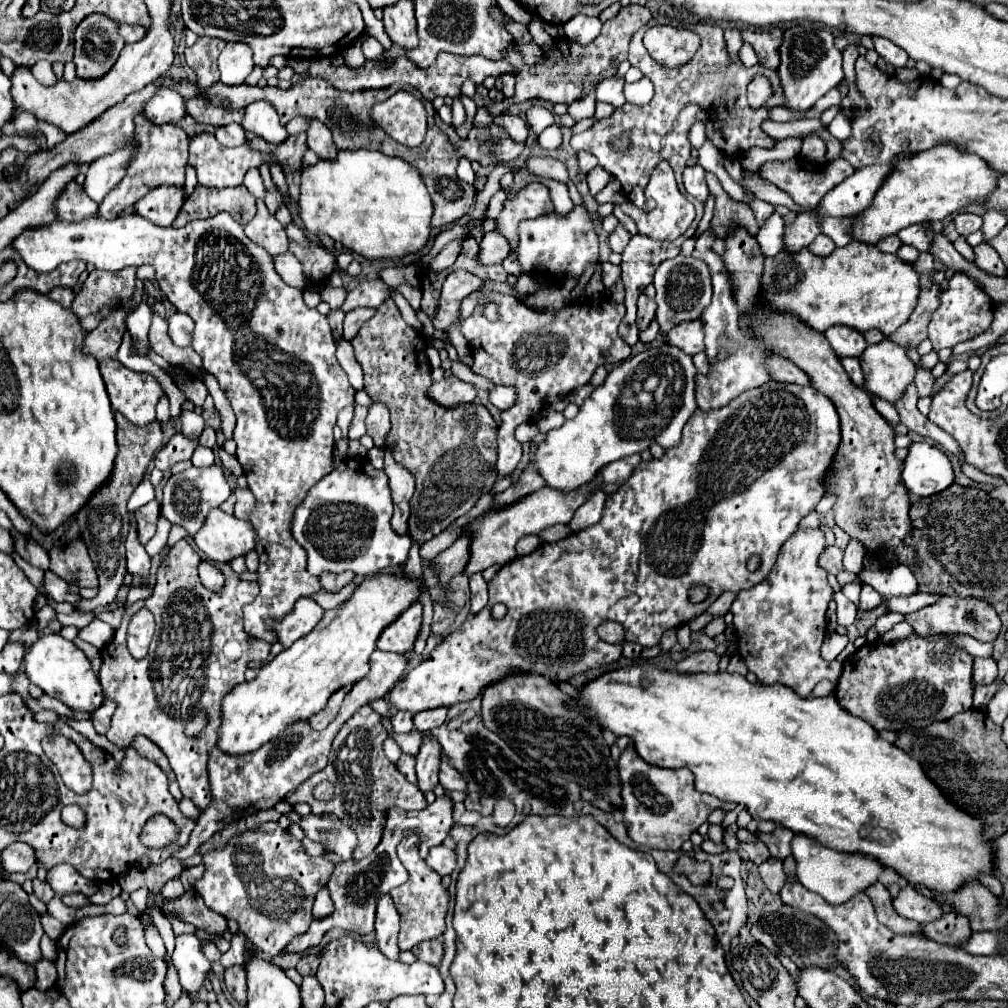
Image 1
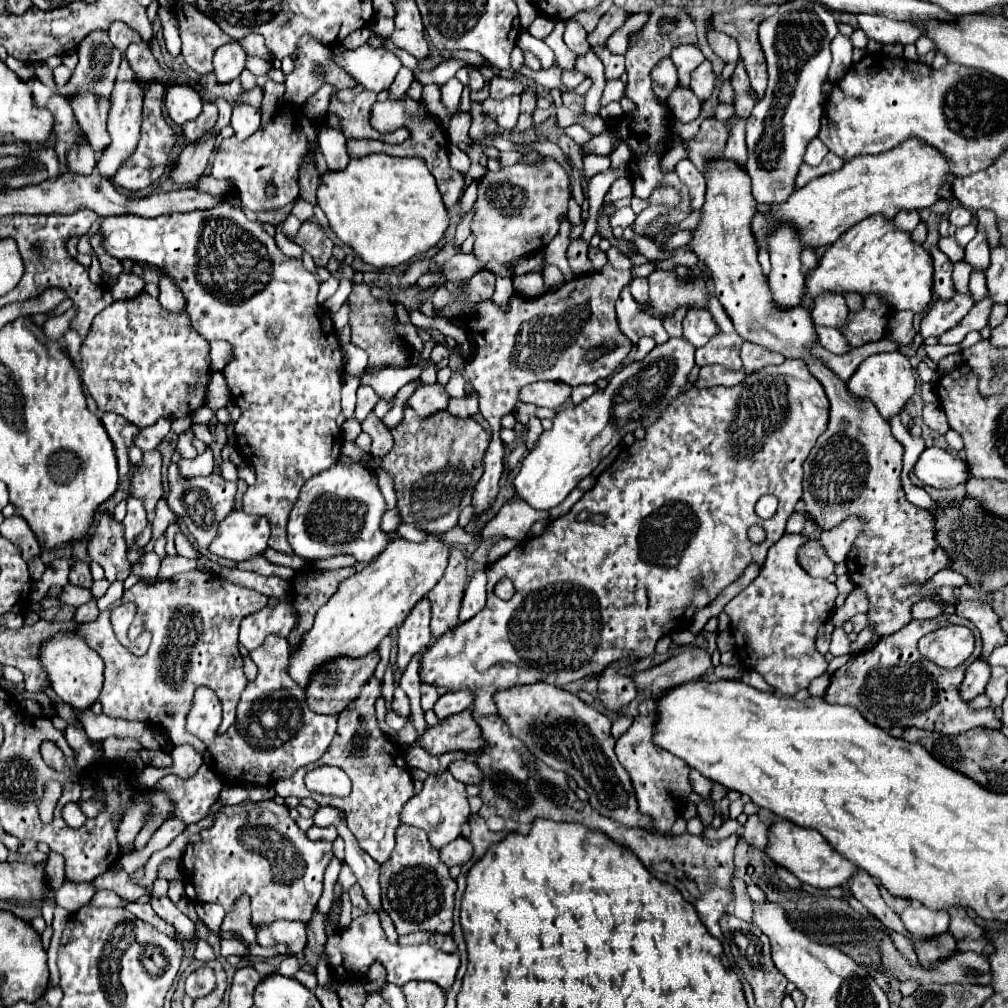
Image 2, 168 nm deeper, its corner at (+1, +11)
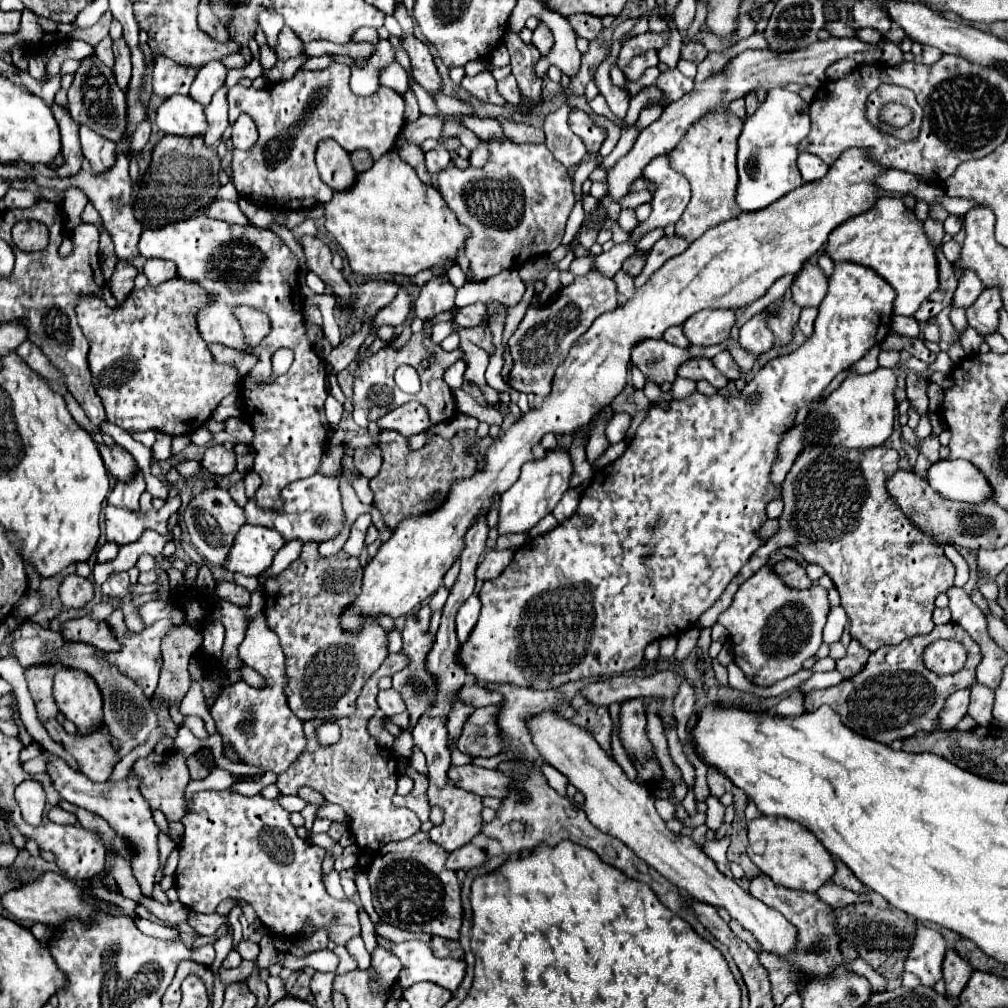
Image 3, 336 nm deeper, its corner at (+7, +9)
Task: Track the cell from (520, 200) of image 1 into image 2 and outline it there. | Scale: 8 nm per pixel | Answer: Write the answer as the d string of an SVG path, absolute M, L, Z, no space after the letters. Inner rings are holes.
M544 159L534 165L518 163L498 173L486 173L478 185L476 217L472 221L478 261L486 263L488 259L496 259L498 263L510 263L524 253L542 251L556 237L560 217L568 211L568 199L568 175L554 159Z

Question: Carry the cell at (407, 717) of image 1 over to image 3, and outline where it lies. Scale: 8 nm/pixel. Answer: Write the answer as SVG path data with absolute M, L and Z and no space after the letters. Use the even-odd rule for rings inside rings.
M394 689L380 691L380 693L378 693L378 707L380 707L388 717L394 715L394 713L402 713L402 711L406 711L404 699L402 699L400 693L394 691Z

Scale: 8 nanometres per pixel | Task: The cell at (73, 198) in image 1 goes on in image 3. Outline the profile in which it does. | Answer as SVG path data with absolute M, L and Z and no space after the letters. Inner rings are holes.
M216 199L210 207L206 207L204 215L212 217L212 219L222 219L226 223L236 223L236 225L250 225L250 219L242 213L242 209L238 207L238 203L234 201L224 201L224 199Z

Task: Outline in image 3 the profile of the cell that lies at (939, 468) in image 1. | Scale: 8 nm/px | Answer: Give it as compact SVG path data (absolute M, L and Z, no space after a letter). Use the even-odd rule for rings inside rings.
M966 459L938 461L928 469L928 481L942 497L960 503L984 503L992 497L992 487L984 473Z

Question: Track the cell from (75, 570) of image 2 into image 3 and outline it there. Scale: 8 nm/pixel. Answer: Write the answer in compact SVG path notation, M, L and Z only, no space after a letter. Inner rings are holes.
M70 575L60 587L60 599L62 605L68 609L82 609L94 599L94 583L90 579Z

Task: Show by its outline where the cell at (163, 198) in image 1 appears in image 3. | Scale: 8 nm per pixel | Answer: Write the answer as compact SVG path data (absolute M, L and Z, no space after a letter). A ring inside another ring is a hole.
M220 87L212 97L212 103L204 109L206 119L208 119L208 131L204 135L204 143L208 147L214 145L222 137L224 129L230 125L228 123L228 99L226 99L226 95L228 95L228 89Z

